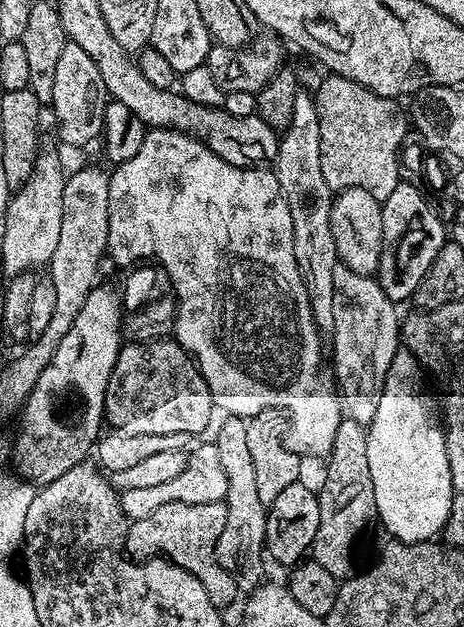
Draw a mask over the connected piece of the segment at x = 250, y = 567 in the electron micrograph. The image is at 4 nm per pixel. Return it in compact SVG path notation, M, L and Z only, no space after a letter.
M239 415L228 416L226 420L220 427L219 434L213 437L217 455L221 455L221 467L225 467L227 480L225 531L221 531L221 539L217 539L217 559L221 567L228 569L232 575L238 575L240 586L254 586L260 580L259 556L264 556L265 553L267 506L263 505L257 496L257 474L253 468L253 455L249 455L247 421Z

